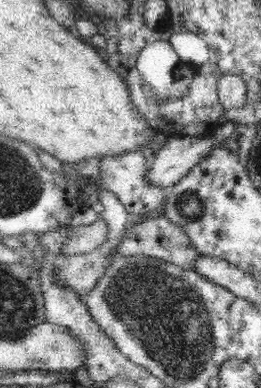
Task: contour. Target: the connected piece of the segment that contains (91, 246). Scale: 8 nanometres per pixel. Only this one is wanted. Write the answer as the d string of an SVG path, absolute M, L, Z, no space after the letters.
M98 218L87 226L69 226L64 230L68 236L67 240L64 239L60 252L65 254L93 252L110 239L109 219L106 218Z

